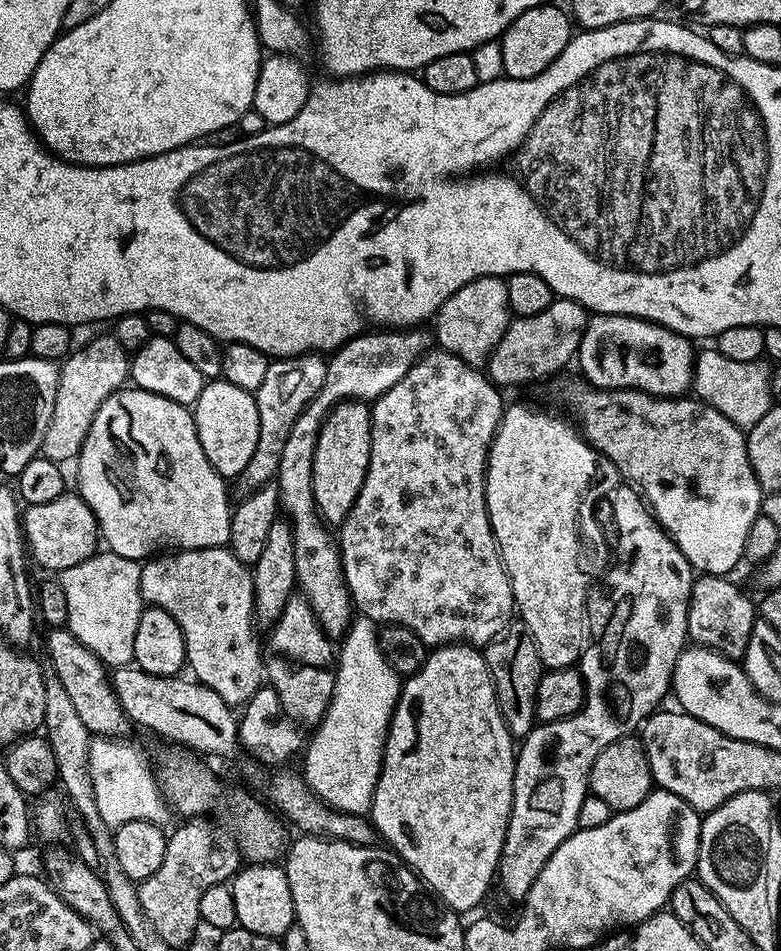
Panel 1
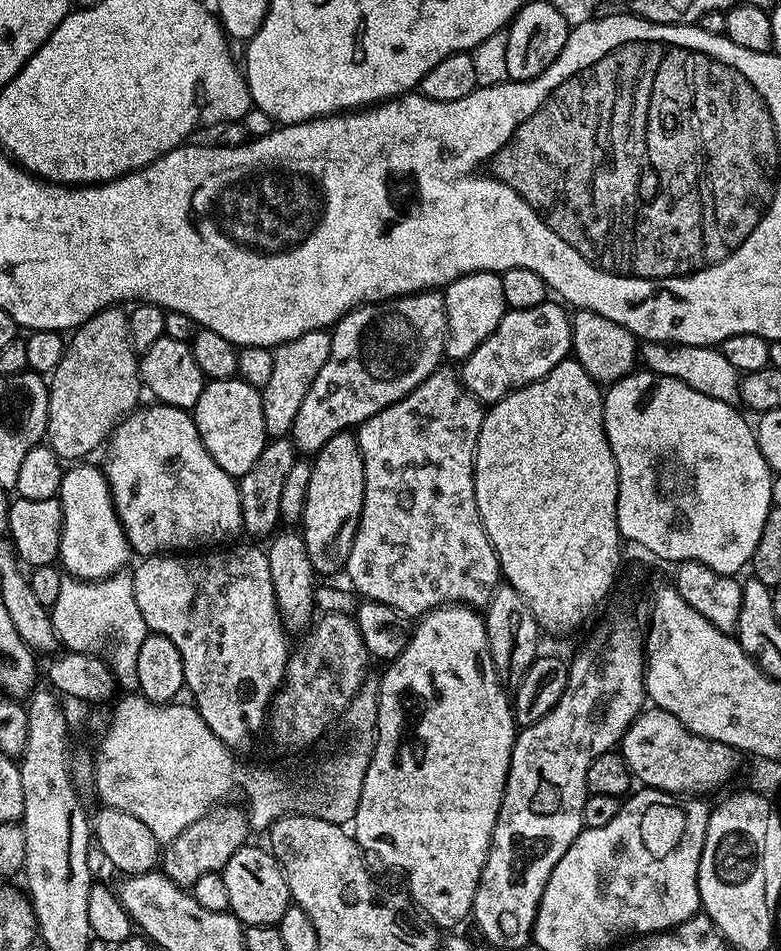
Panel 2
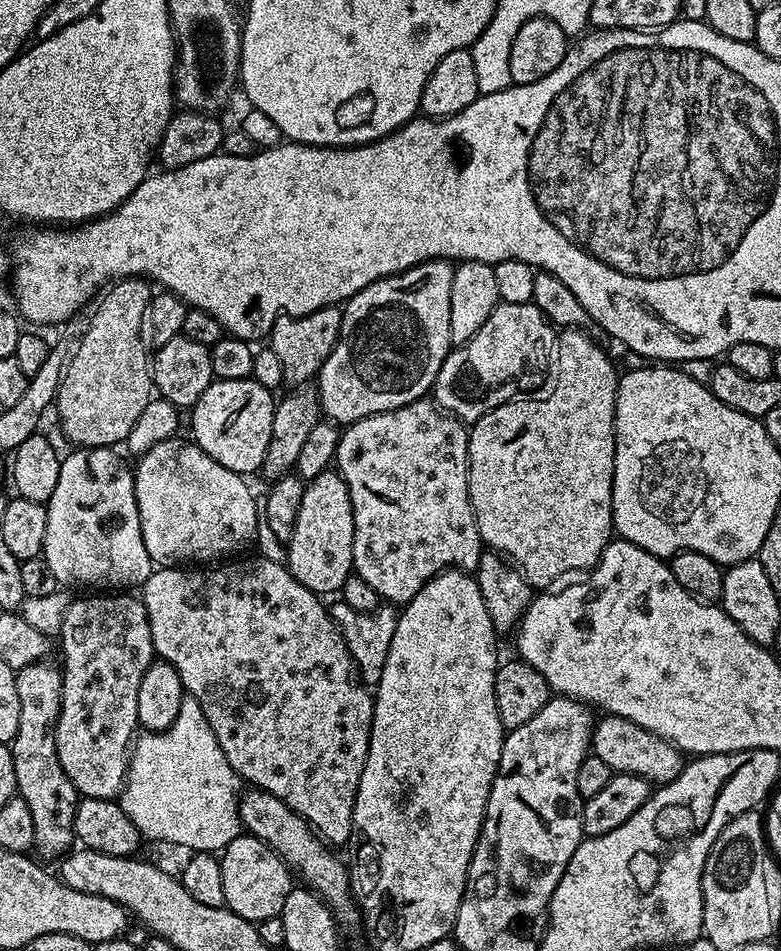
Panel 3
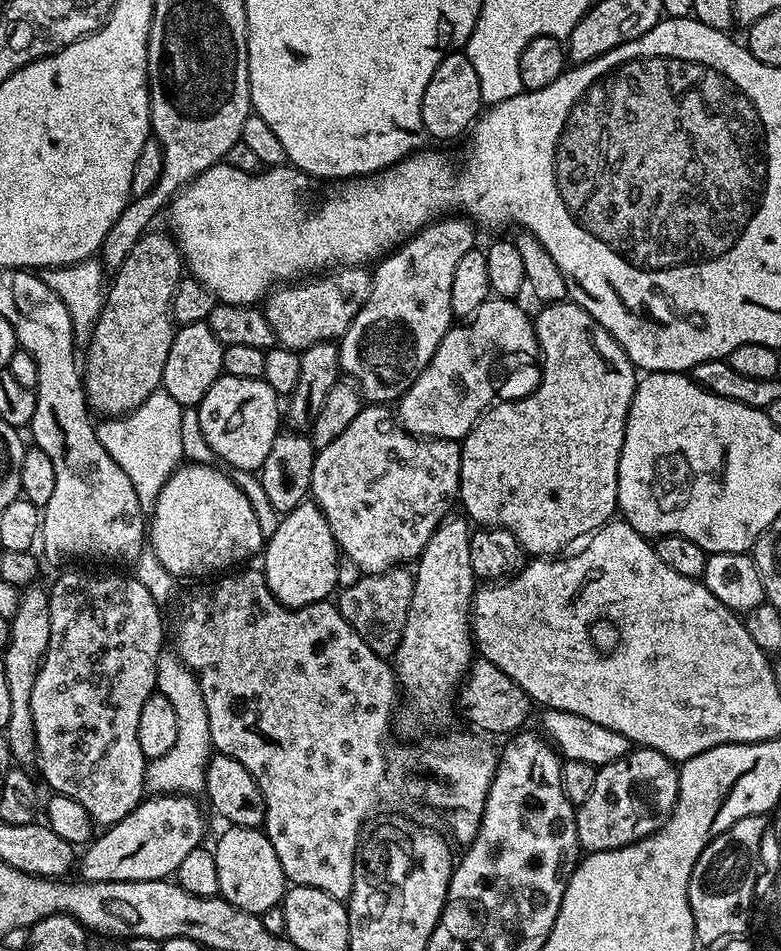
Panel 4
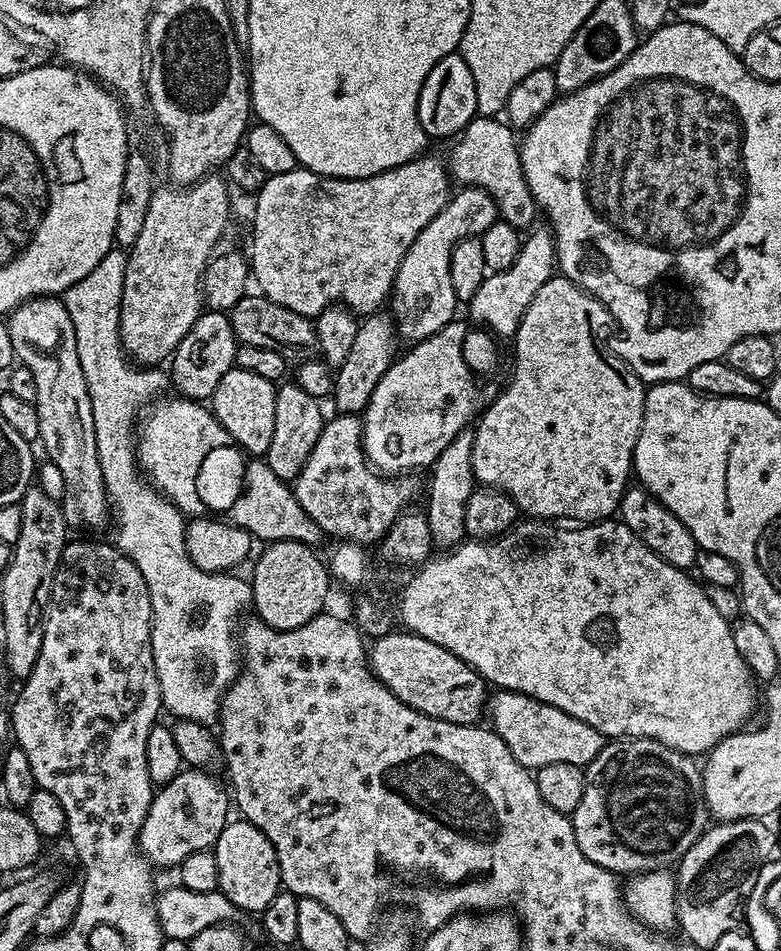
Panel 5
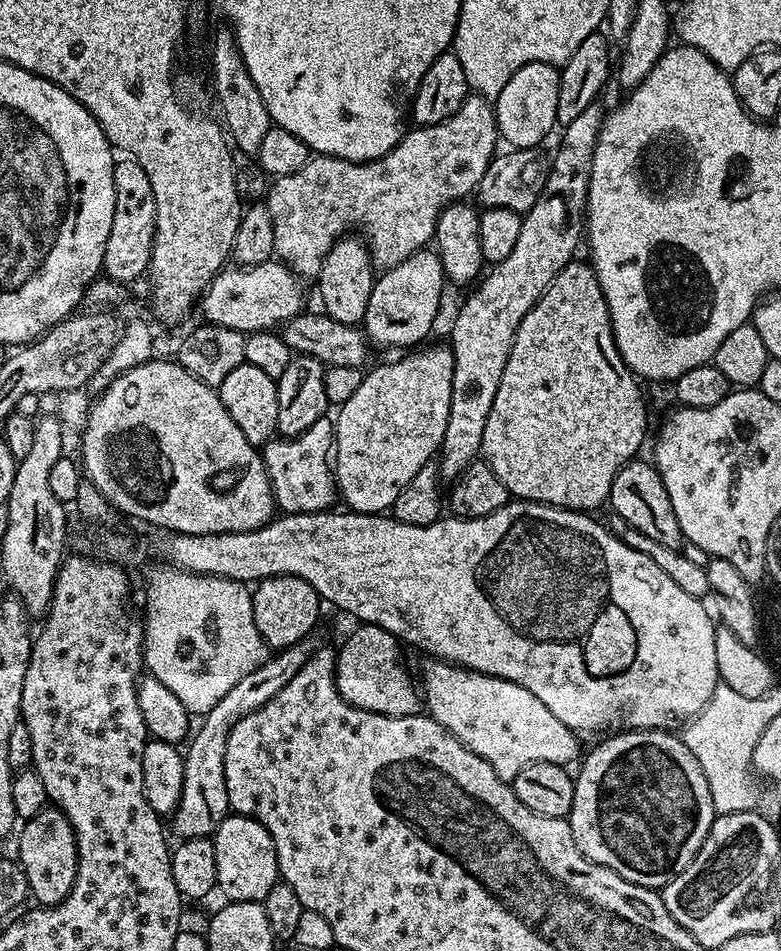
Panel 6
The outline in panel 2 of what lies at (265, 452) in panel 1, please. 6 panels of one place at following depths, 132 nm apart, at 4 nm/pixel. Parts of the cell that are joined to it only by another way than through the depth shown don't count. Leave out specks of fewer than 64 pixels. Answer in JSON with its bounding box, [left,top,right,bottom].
[262,331,331,438]

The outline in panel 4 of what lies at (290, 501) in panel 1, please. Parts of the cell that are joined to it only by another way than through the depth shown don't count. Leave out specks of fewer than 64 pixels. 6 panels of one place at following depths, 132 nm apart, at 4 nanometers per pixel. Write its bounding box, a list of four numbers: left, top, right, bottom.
[338,214,478,406]

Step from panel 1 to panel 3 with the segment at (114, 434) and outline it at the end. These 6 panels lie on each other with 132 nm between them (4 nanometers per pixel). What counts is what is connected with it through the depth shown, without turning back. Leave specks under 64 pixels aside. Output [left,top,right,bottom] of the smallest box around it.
[134,439,258,566]

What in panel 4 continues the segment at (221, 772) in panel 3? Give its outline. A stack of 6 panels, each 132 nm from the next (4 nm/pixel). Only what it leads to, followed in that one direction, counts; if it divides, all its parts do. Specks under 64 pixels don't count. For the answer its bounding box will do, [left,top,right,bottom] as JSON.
[146,654,214,794]

